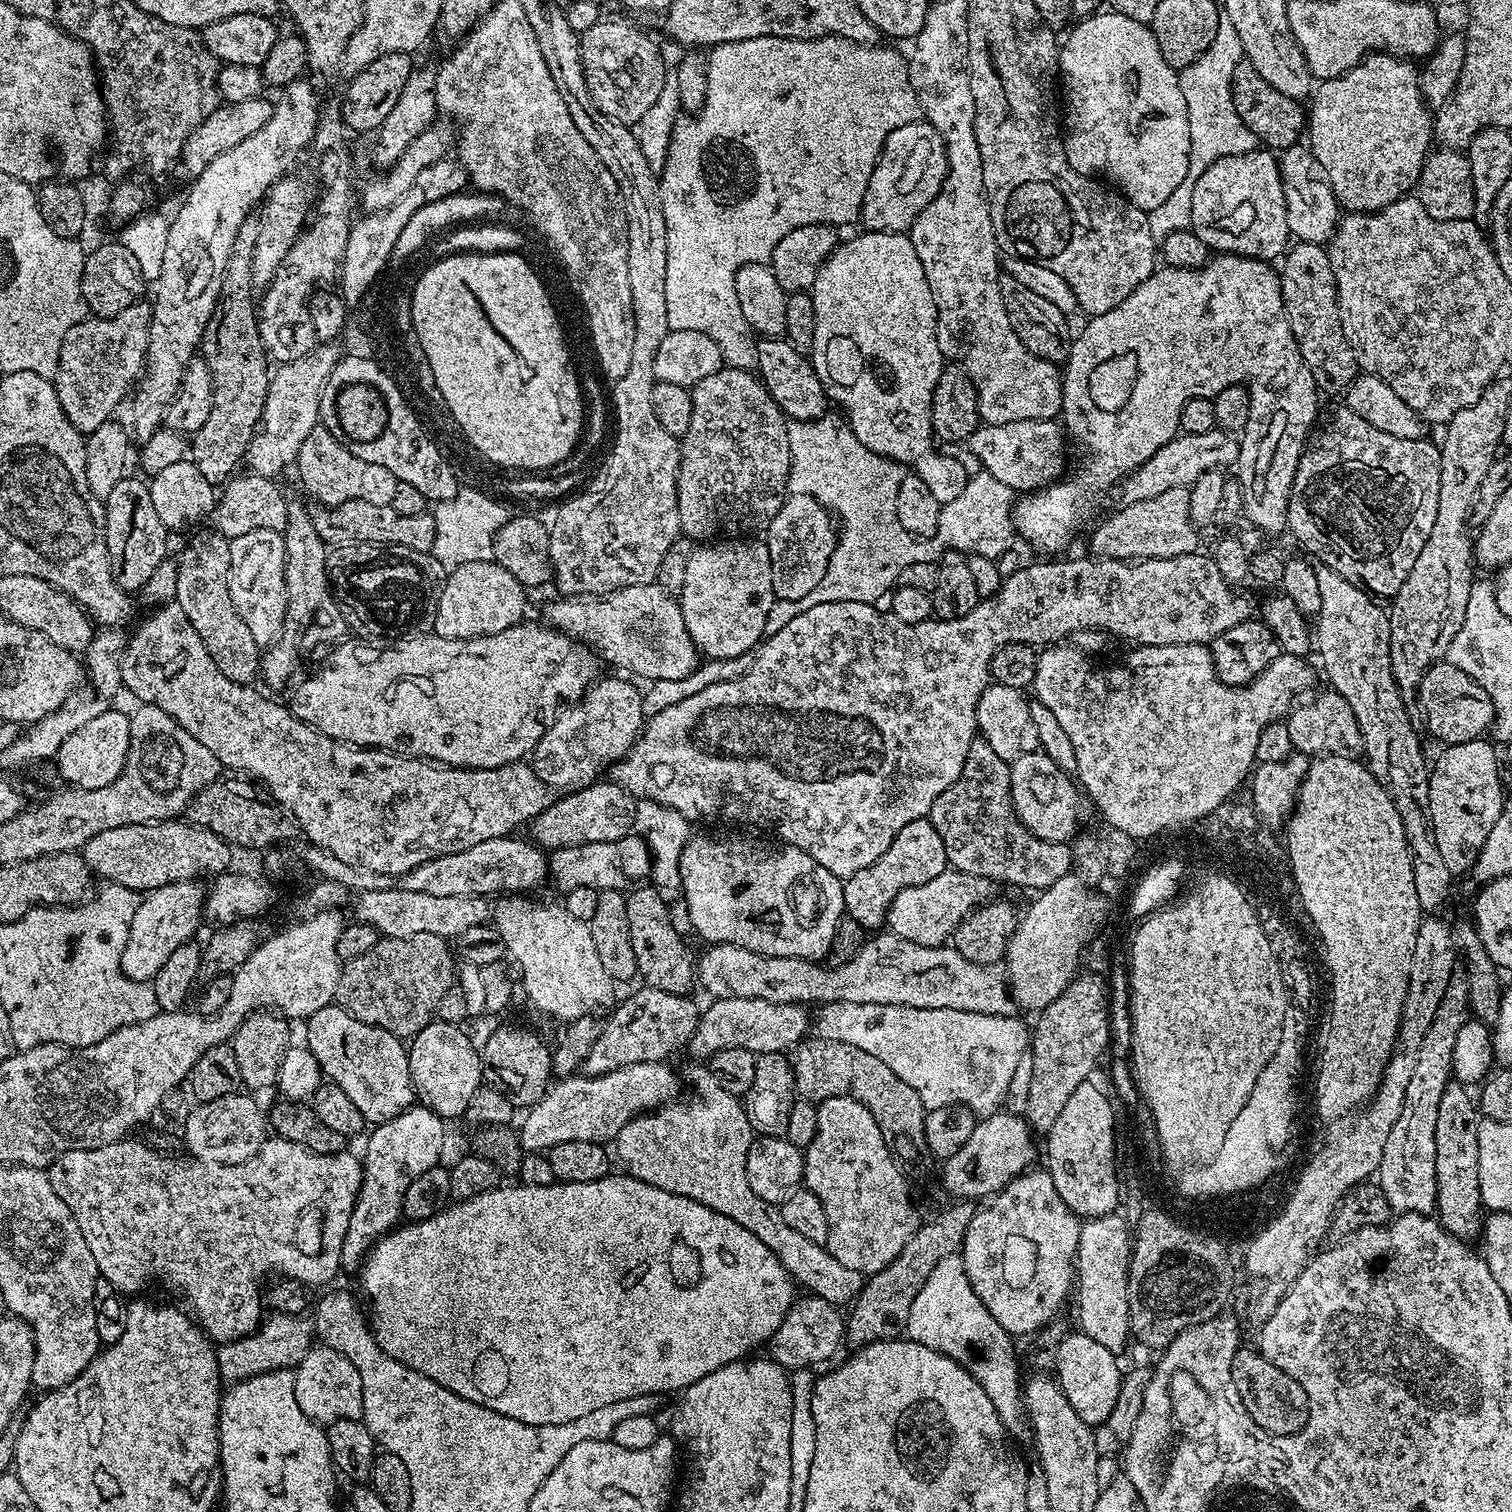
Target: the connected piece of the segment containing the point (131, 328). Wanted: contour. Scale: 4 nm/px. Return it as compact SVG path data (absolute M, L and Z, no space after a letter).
M137 302L113 316L86 318L66 334L60 347L54 383L66 418L70 418L80 433L98 430L98 426L113 419L112 411L123 402L124 395L126 400L145 369L151 325L151 303Z

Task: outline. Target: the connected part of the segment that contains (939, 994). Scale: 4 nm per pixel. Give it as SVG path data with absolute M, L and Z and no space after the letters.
M885 934L865 939L862 950L854 954L845 964L832 964L802 958L782 958L781 956L763 956L754 950L739 948L733 944L714 944L705 947L705 952L698 956L694 972L698 984L709 992L709 997L725 1000L726 998L754 998L766 1002L783 1004L802 1004L805 1006L823 1006L838 1002L862 1002L863 1004L897 1004L911 1008L945 1008L946 1010L970 1010L991 1016L1017 1015L1018 1005L1012 998L1010 985L1003 975L1000 976L992 966L975 964L970 958L958 954L951 946L931 948L918 946L901 936Z

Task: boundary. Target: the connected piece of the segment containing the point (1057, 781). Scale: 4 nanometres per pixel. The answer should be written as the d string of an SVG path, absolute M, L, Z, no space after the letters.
M1027 752L1011 761L1010 786L1012 808L1017 818L1038 838L1062 844L1077 835L1080 811L1084 808L1084 802L1086 804L1082 789L1079 783L1069 773L1061 770L1045 752Z

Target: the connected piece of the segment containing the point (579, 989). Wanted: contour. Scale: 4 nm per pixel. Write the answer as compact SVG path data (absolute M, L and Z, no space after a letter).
M501 895L492 908L492 923L507 955L520 968L522 984L531 1002L546 1014L556 1014L562 1009L588 1014L602 1006L609 1007L616 984L599 961L591 925L571 917L561 903L538 904L526 897Z

